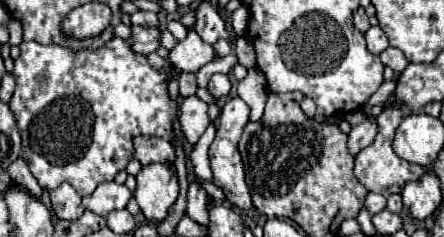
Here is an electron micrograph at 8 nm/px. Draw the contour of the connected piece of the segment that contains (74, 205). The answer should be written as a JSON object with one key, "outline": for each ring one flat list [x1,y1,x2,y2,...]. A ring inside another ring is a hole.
{"outline":[[62,184,54,192,50,192,50,200,60,220,78,220,84,212,82,198,70,184]]}

